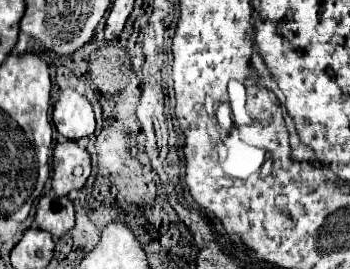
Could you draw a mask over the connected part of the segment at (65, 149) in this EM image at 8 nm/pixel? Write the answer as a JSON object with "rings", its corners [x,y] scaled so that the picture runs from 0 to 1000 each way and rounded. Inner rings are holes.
{"rings":[[[174,520],[151,558],[151,714],[163,729],[186,729],[214,699],[237,699],[254,639],[260,639],[260,580],[220,520]]]}

